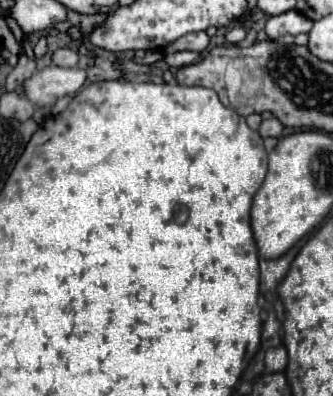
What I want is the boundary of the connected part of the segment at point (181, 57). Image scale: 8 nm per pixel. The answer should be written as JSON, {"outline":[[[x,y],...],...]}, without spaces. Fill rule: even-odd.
{"outline":[[[177,52],[177,54],[167,54],[165,56],[165,62],[171,68],[181,68],[181,66],[193,64],[197,58],[199,58],[197,52]]]}

